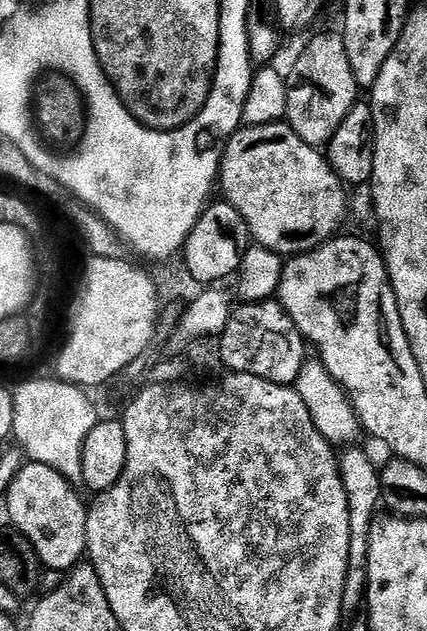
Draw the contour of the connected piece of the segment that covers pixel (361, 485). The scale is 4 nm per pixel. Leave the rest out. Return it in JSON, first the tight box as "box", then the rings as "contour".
{"box":[338,448,383,612],"contour":[[[347,448],[338,455],[339,475],[345,488],[345,496],[349,500],[349,572],[345,580],[344,611],[351,612],[364,603],[367,591],[367,553],[369,552],[369,536],[371,528],[377,521],[383,501],[383,489],[379,479],[380,467],[363,450]]]}

